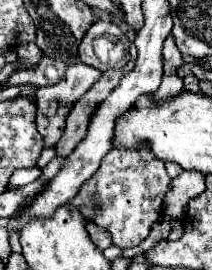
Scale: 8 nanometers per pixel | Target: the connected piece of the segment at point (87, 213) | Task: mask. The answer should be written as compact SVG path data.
M109 150L101 160L99 170L79 188L77 196L69 200L87 220L95 222L113 236L113 244L129 248L141 244L153 224L163 214L163 198L169 190L171 178L165 164L153 154L141 154L139 150Z

